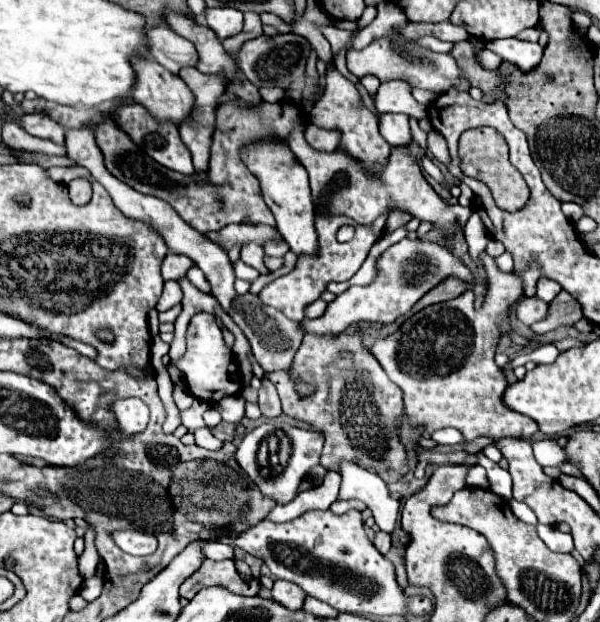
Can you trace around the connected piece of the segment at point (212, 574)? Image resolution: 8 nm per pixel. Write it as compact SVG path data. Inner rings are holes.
M206 560L194 574L182 582L180 596L191 600L200 588L212 586L212 584L222 584L228 590L244 596L258 594L258 586L260 586L258 578L252 578L246 582L246 579L238 574L234 560L220 560L220 562Z

